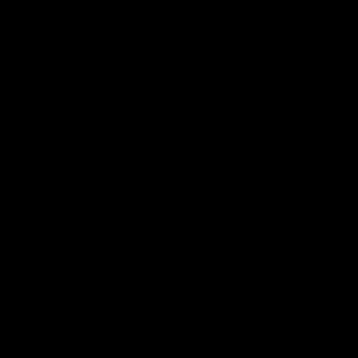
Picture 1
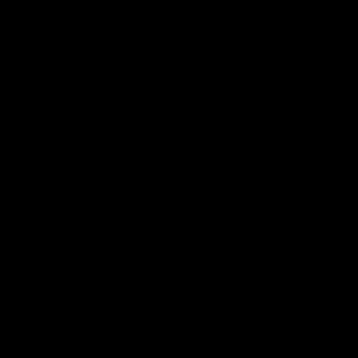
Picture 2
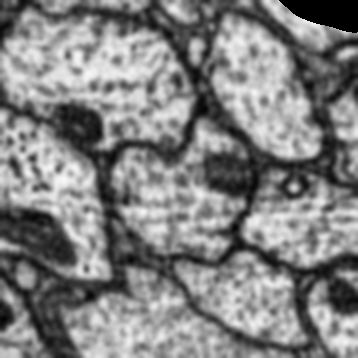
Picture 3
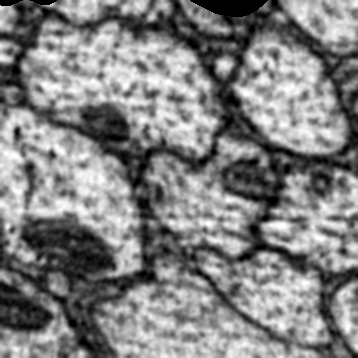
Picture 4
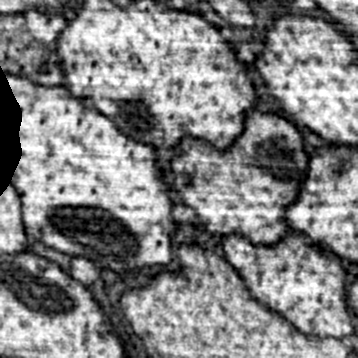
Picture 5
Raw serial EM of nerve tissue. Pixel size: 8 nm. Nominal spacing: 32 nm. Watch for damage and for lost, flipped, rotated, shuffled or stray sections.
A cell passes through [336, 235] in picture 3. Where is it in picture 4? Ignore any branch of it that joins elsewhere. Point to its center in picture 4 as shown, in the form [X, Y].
[326, 232]

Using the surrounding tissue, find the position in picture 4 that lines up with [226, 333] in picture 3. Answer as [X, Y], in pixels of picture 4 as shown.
[254, 330]

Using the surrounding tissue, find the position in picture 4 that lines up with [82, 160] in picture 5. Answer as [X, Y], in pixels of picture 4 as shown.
[59, 175]

